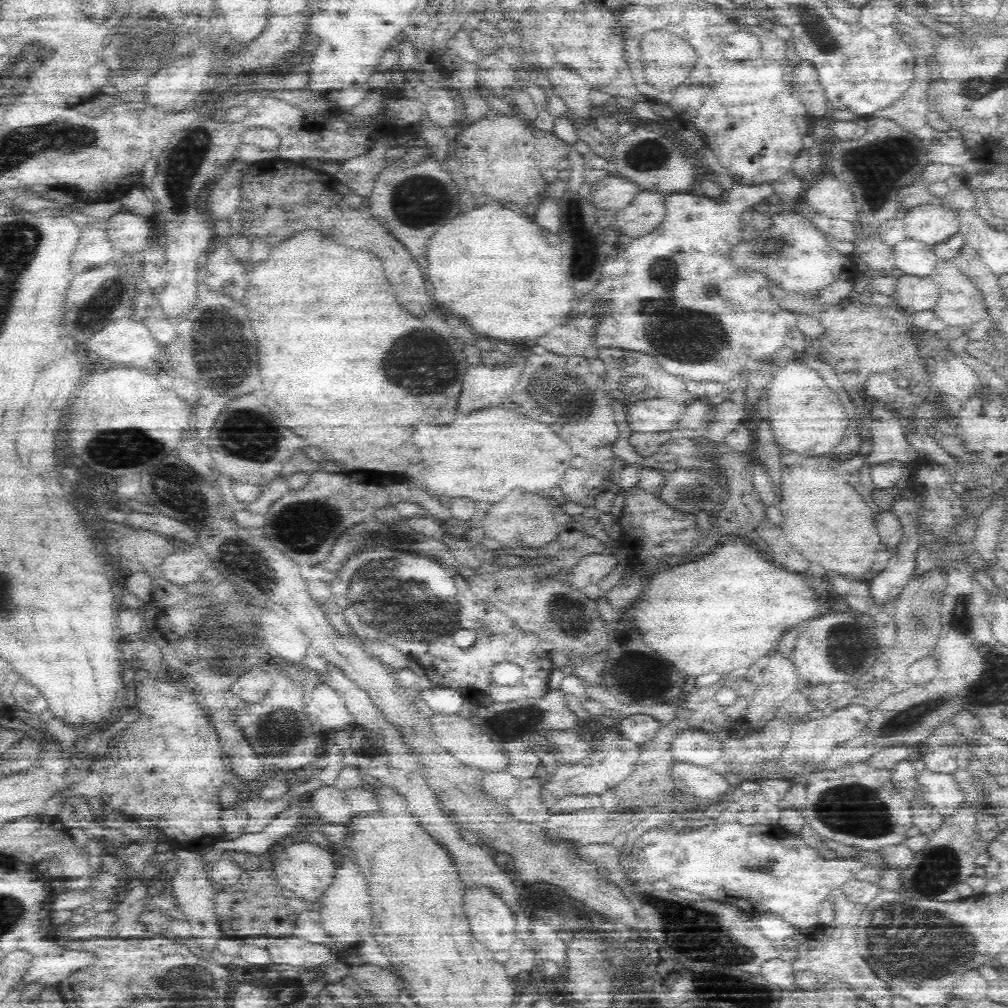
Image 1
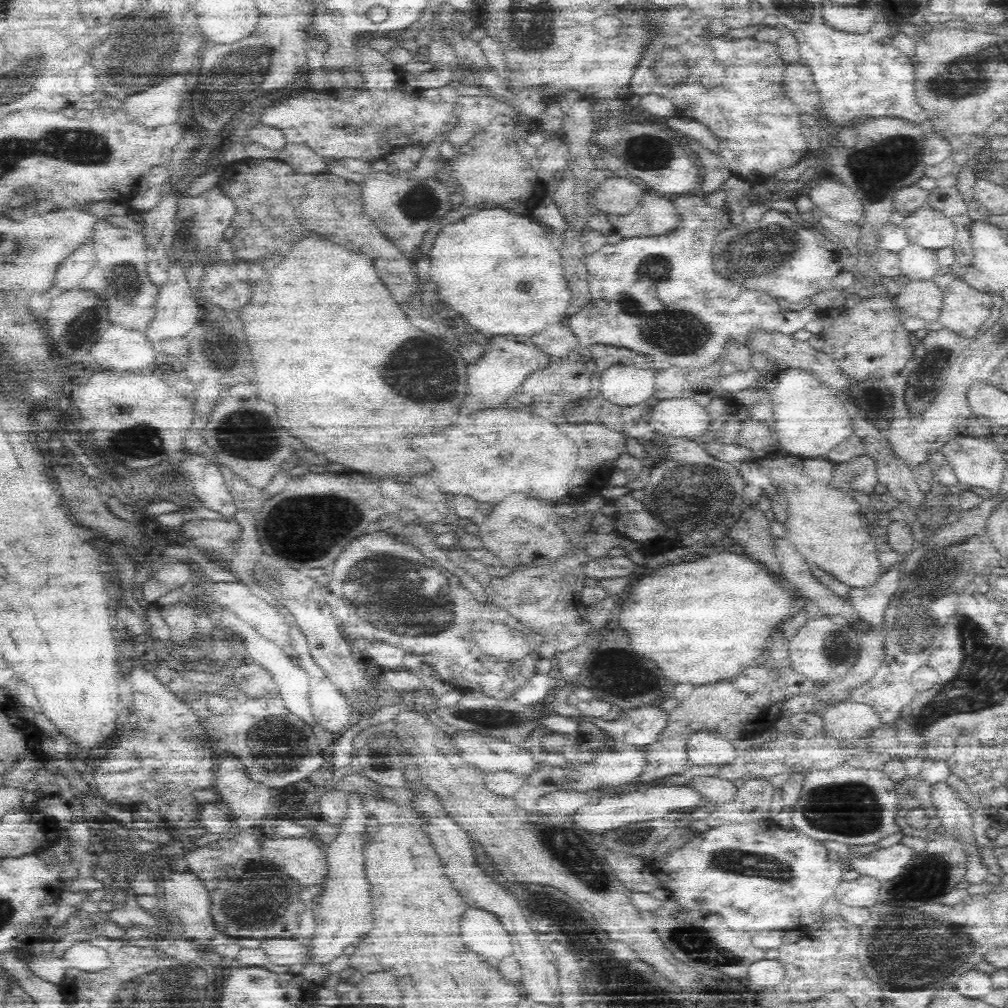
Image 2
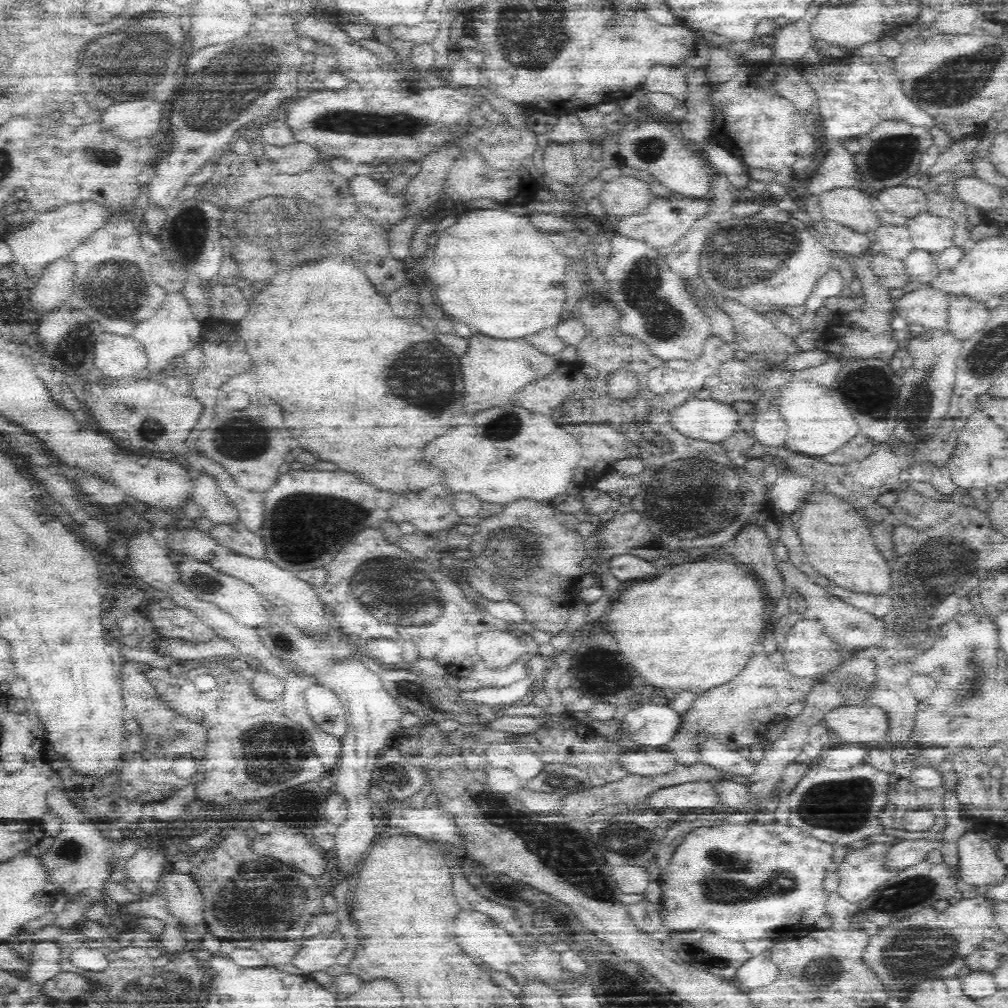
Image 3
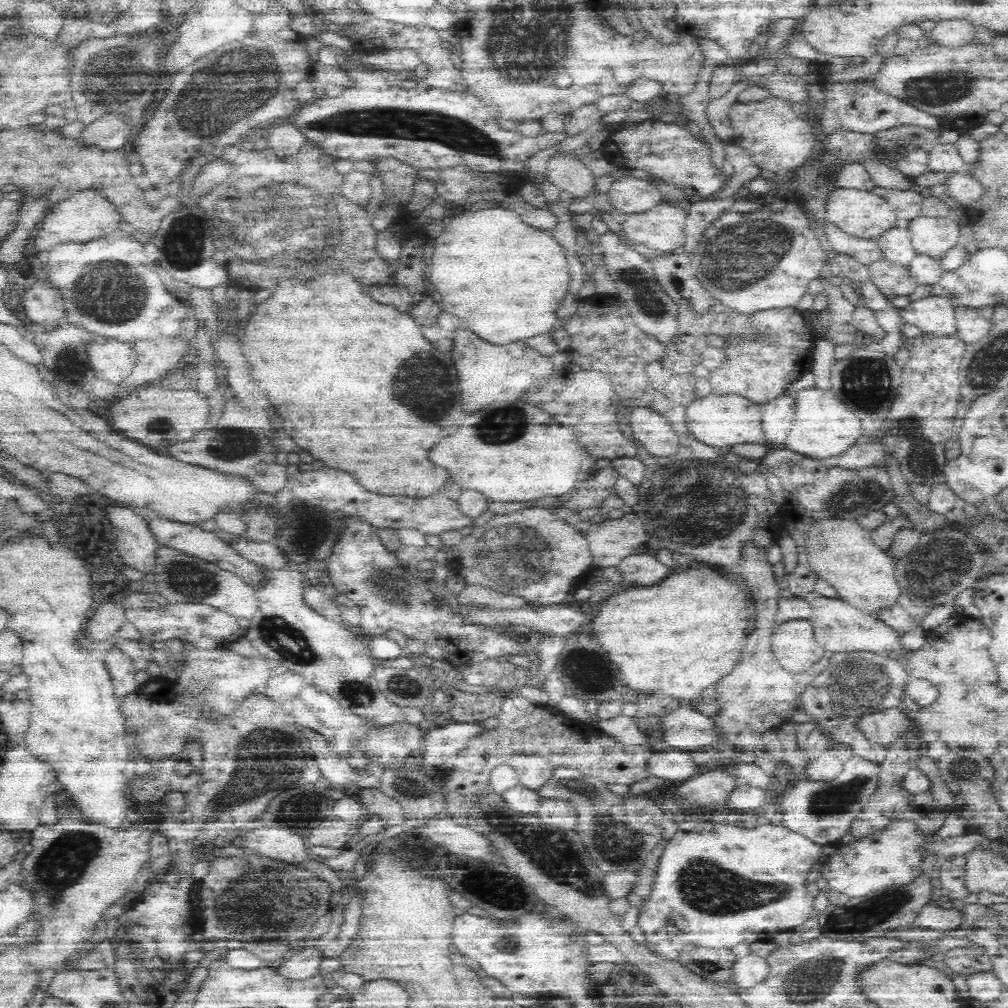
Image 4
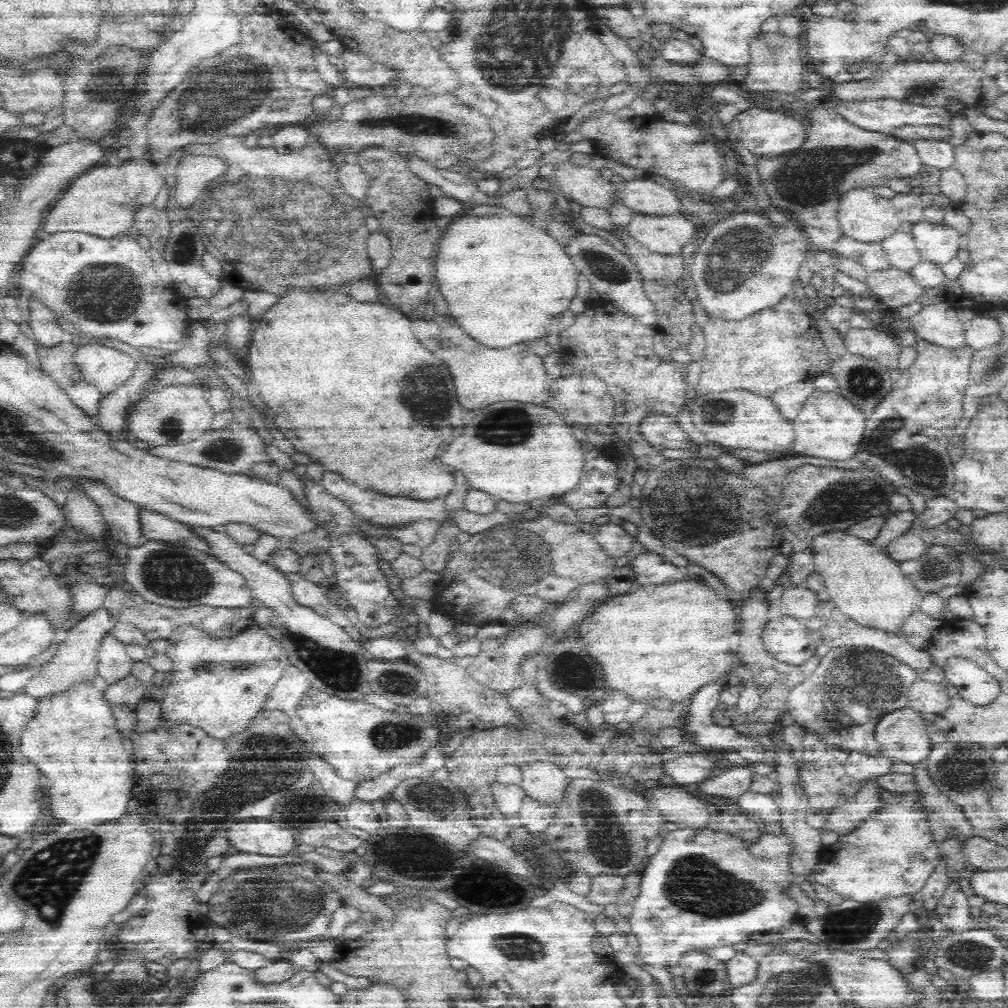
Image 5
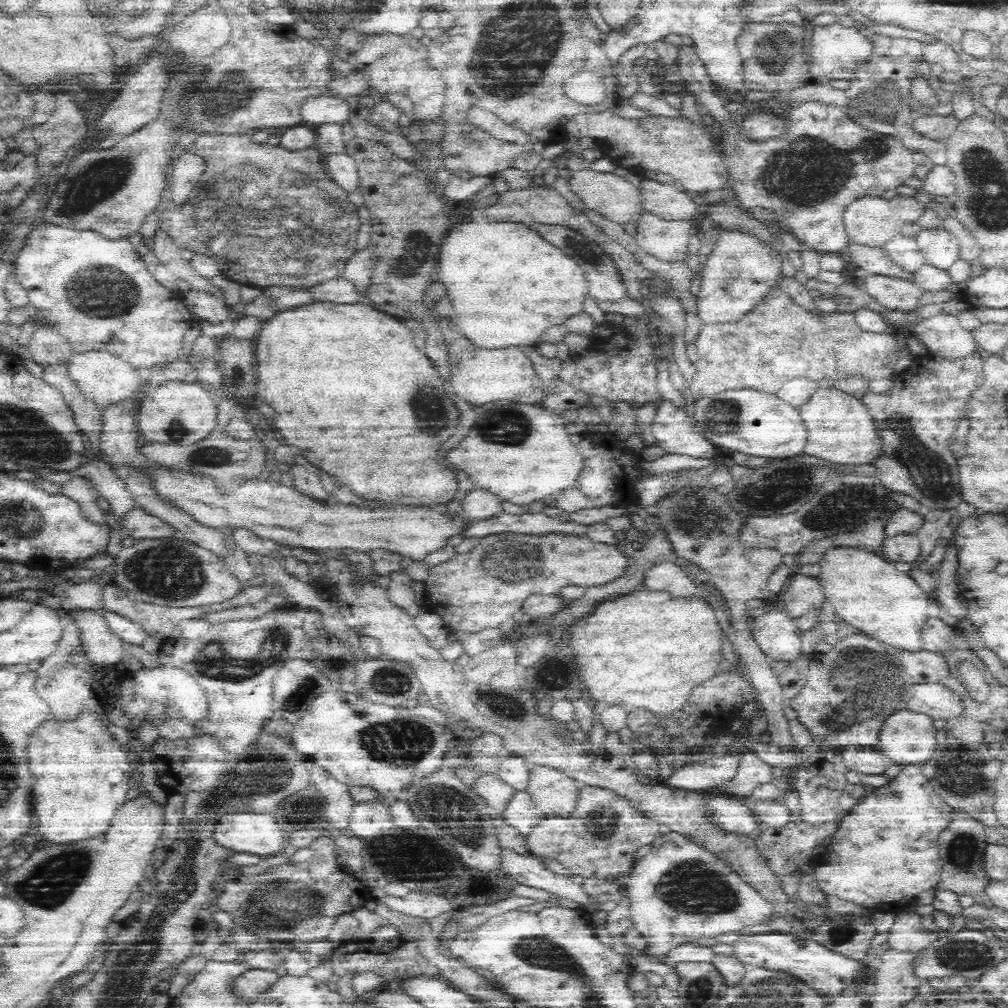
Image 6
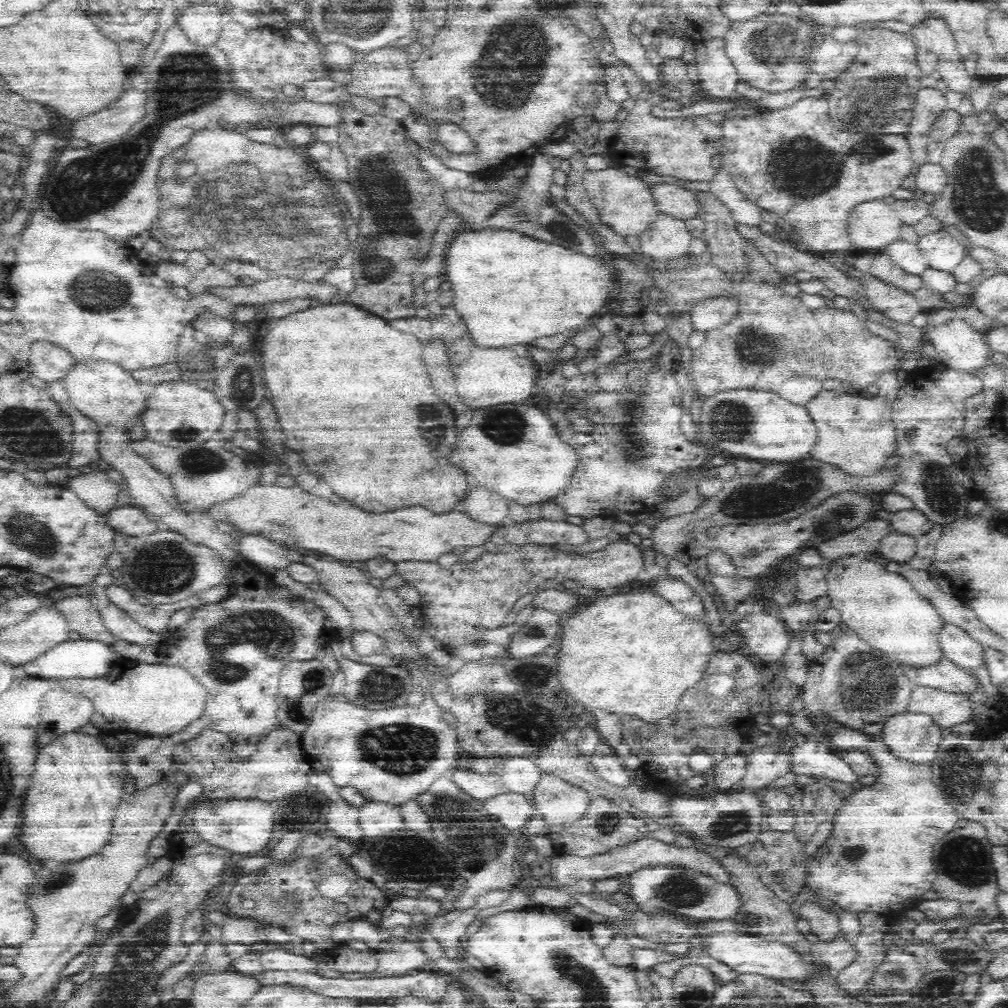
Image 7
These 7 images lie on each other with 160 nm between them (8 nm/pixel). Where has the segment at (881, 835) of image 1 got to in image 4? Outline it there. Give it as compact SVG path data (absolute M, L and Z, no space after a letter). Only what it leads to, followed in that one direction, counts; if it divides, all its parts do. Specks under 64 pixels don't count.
M854 755L832 780L809 780L801 775L790 784L790 792L780 800L782 826L803 834L819 845L839 845L840 838L851 832L856 818L863 813L864 806L876 792L880 770L880 765Z

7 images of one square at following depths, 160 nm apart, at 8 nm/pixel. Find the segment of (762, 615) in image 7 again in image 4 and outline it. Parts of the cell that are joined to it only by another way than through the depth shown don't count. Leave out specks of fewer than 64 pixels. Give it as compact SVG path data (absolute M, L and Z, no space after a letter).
M794 620L778 626L771 645L776 660L793 676L810 672L825 654L816 643L810 620Z

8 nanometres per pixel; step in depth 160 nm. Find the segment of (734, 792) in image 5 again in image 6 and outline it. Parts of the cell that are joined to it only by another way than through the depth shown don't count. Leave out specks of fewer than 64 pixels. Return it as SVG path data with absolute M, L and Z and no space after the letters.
M740 754L739 766L732 780L715 788L719 794L728 796L750 796L751 792L761 784L777 782L772 776L773 768L764 764L755 754Z

